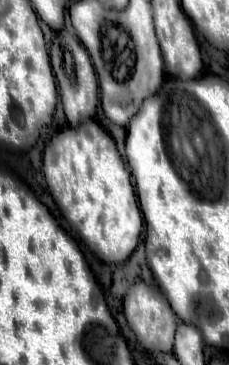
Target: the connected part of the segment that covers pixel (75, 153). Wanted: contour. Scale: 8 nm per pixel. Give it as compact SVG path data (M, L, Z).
M96 119L82 121L78 129L64 127L50 139L48 147L44 149L44 177L64 219L74 231L78 231L80 239L94 251L94 255L106 263L120 263L130 257L142 233L142 211L132 185L132 173L118 153L112 135Z

